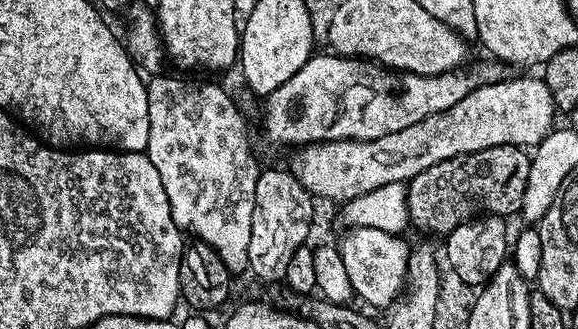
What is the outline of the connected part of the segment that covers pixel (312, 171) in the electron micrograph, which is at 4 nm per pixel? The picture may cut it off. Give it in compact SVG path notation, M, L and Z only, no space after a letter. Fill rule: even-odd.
M539 76L505 79L494 85L483 85L466 99L462 99L454 107L442 111L438 115L430 115L422 119L422 123L414 123L414 127L406 127L403 131L382 135L382 139L369 141L321 141L318 145L306 145L295 150L296 158L290 164L291 172L300 181L300 186L307 189L313 198L325 197L328 201L343 203L356 196L366 195L376 187L388 183L407 183L417 177L426 167L434 167L434 163L442 163L457 155L466 155L474 151L482 151L499 145L518 145L535 147L547 133L552 132L558 110L546 83Z

